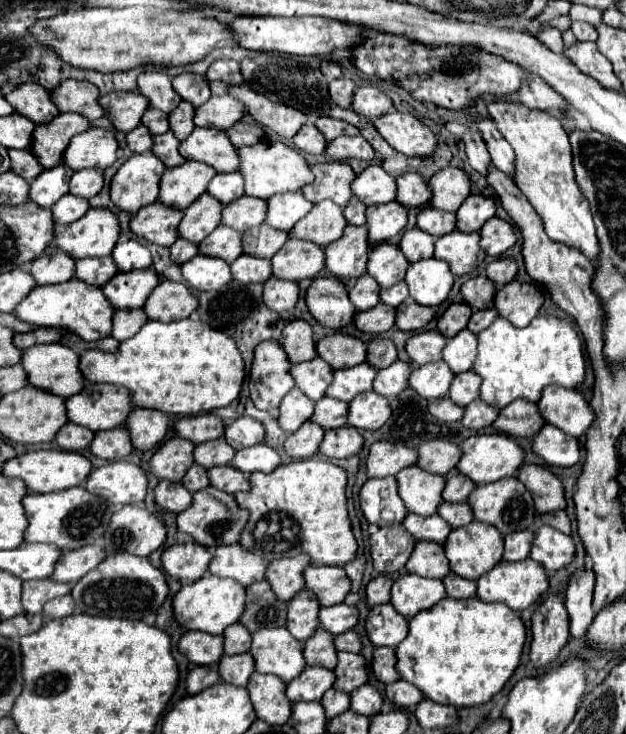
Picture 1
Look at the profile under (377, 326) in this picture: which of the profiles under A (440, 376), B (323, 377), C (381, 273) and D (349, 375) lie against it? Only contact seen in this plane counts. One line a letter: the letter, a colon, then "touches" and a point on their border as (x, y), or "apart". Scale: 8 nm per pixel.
A: apart
B: apart
C: apart
D: apart

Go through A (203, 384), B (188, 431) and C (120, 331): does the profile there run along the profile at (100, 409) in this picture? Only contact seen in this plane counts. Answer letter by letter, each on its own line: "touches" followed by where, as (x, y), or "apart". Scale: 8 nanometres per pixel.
A: touches (123, 386)
B: apart
C: apart

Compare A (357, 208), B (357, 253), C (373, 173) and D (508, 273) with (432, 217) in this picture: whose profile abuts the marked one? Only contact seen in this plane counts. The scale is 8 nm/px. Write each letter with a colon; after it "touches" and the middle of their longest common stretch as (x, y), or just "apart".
A: apart
B: apart
C: apart
D: apart

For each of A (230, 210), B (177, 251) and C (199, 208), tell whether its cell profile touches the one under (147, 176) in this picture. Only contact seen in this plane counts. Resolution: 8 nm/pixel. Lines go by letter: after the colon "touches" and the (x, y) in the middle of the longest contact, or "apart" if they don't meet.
A: apart
B: apart
C: apart

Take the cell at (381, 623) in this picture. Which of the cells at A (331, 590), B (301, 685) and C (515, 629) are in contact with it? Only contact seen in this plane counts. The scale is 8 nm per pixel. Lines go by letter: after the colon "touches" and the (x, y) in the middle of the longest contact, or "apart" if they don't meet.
A: apart
B: apart
C: touches (406, 634)

